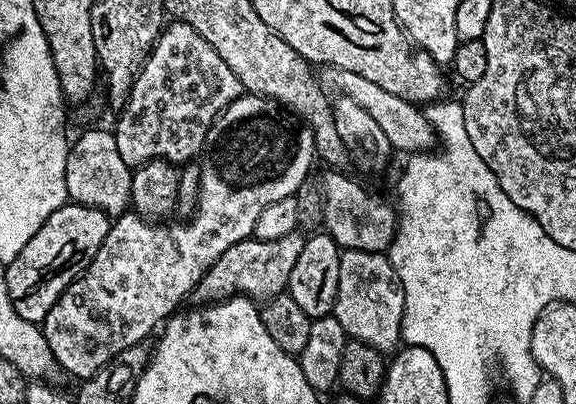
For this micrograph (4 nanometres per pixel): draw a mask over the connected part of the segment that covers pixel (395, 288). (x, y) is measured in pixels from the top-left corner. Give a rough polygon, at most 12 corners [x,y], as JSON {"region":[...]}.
{"region":[[345,249],[331,316],[388,355],[404,288],[383,253]]}

